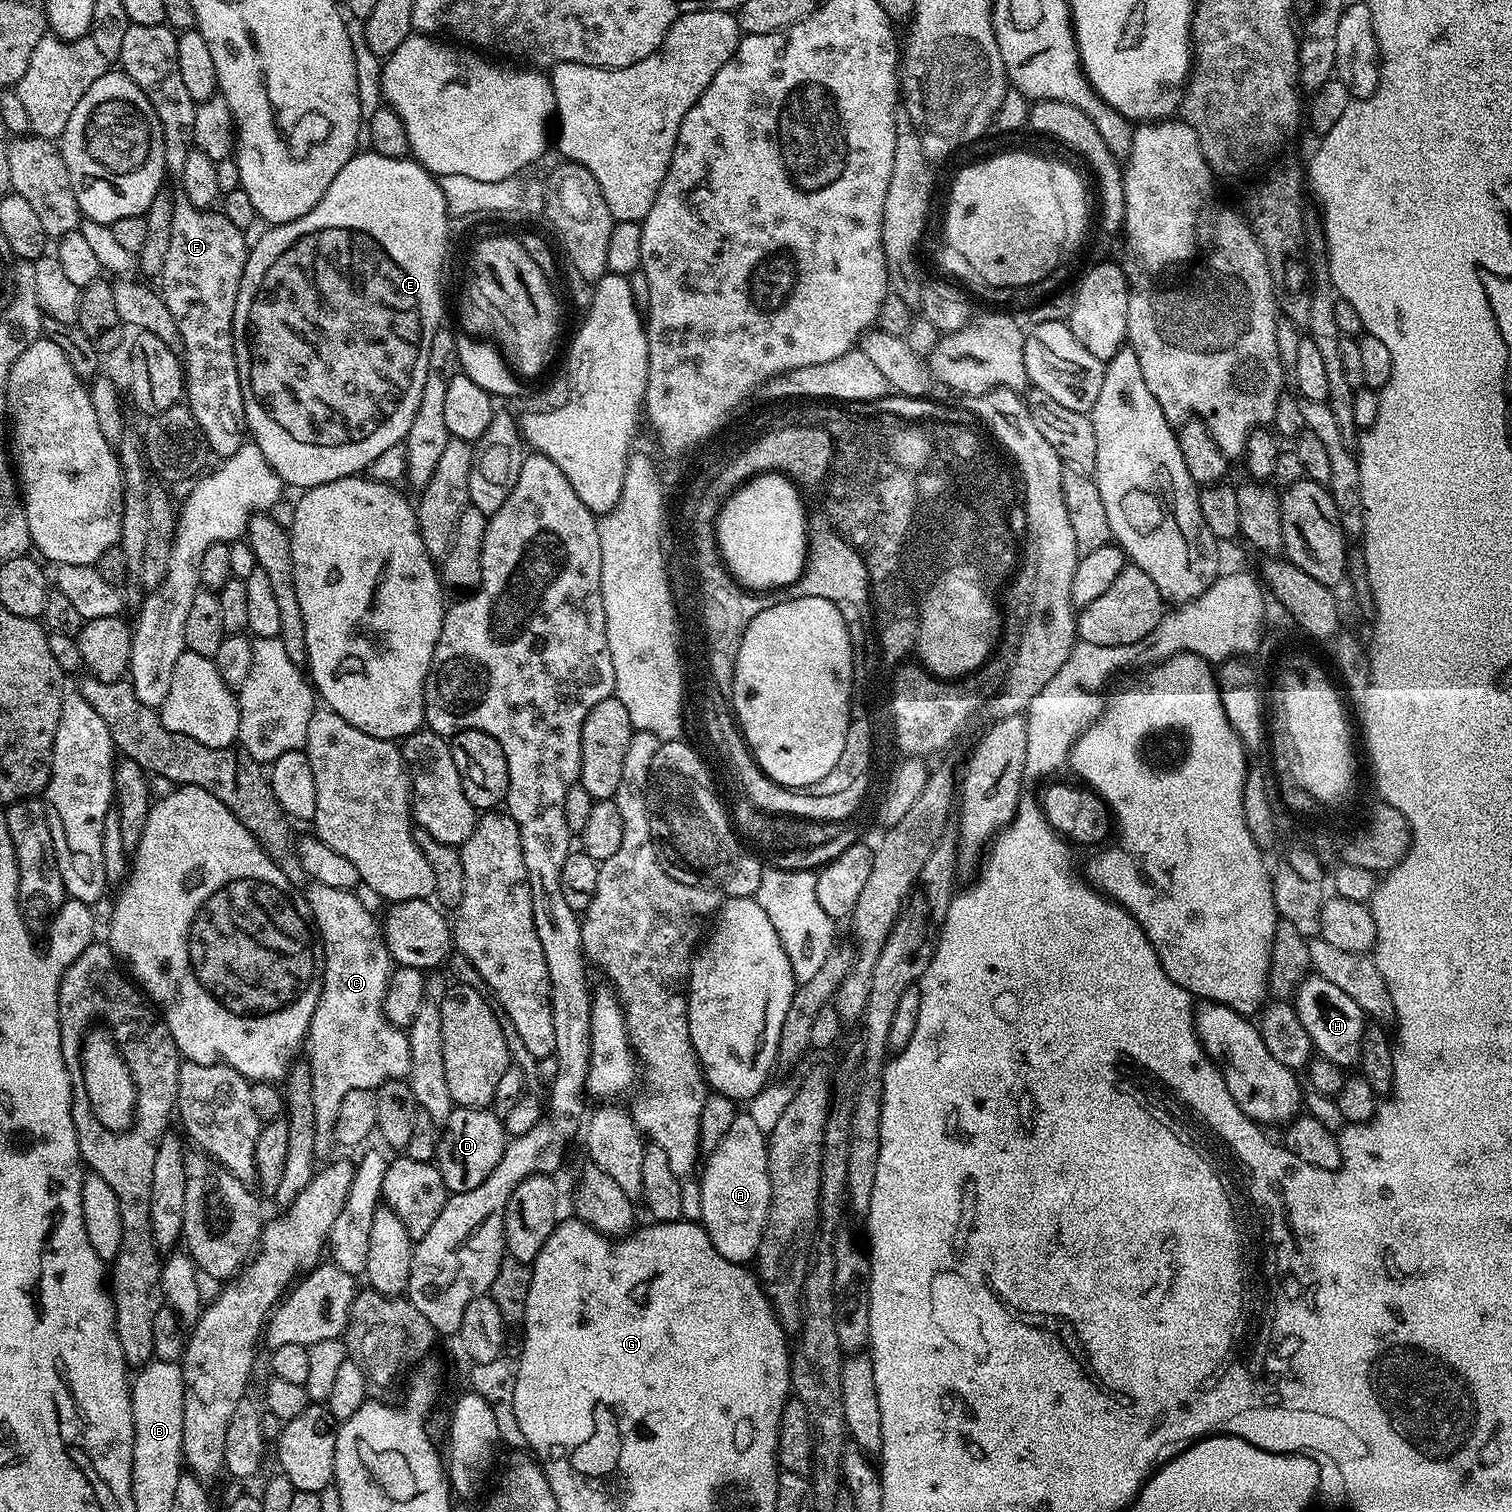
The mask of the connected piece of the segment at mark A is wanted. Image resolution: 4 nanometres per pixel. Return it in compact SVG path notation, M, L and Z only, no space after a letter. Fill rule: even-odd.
M746 1110L728 1124L712 1153L703 1161L700 1176L699 1223L706 1230L714 1250L735 1264L755 1261L768 1217L770 1180L768 1178L768 1141Z

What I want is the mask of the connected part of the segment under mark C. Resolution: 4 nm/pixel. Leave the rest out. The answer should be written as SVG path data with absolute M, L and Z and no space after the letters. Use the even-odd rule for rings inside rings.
M309 883L306 888L308 905L312 911L312 922L315 931L318 933L318 939L324 950L324 981L322 982L322 994L318 1006L314 1010L314 1018L310 1018L308 1035L306 1037L306 1049L308 1056L306 1062L310 1066L310 1078L312 1079L312 1089L314 1090L314 1118L316 1119L316 1151L324 1154L331 1148L334 1148L334 1133L336 1130L336 1119L338 1110L342 1106L342 1098L350 1094L350 1090L375 1090L388 1080L403 1080L407 1077L410 1070L410 1046L408 1045L408 1034L405 1029L395 1028L387 1018L384 1017L384 995L388 989L388 979L392 977L394 971L394 961L389 954L388 948L384 945L381 925L372 917L372 912L359 900L355 891L344 889L335 889L334 886L326 886L319 883Z

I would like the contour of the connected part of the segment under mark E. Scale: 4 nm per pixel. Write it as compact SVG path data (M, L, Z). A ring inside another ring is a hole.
M360 150L357 151L355 156L350 158L350 162L346 162L346 166L342 166L342 170L338 170L338 174L330 182L326 194L322 194L318 206L314 206L314 210L310 210L310 214L302 214L302 218L294 218L294 222L271 225L268 232L259 239L258 246L249 248L248 261L244 267L242 282L238 286L238 302L234 302L232 345L234 346L234 358L238 366L238 382L242 386L244 423L247 431L258 446L258 450L262 450L266 462L270 462L272 468L279 473L280 479L284 481L285 485L292 487L293 484L294 487L300 488L299 490L307 490L314 486L329 484L338 478L346 478L347 476L363 473L370 466L370 462L374 462L374 458L378 458L378 454L382 454L390 446L399 444L405 439L414 420L415 412L418 410L419 399L422 398L423 383L426 382L427 363L430 360L430 346L435 332L442 328L440 319L444 316L444 296L440 293L440 271L444 268L444 255L448 252L448 223L450 223L448 203L442 194L440 181L437 177L427 172L422 165L411 158L386 158L382 154L371 150Z

